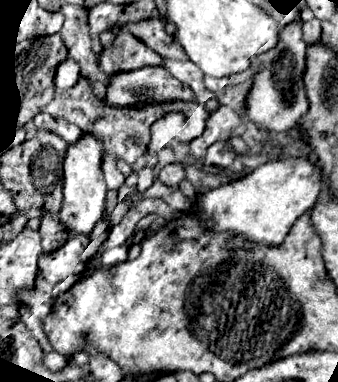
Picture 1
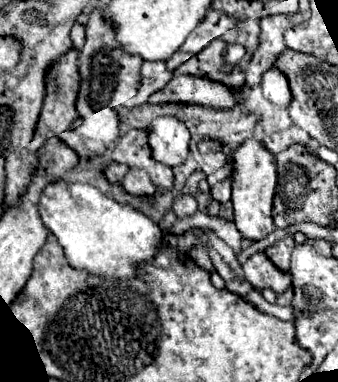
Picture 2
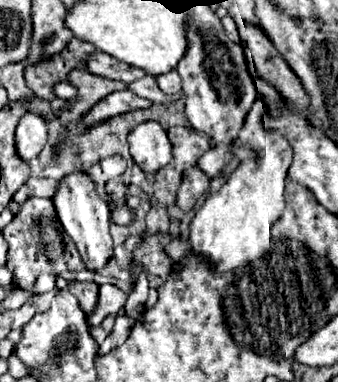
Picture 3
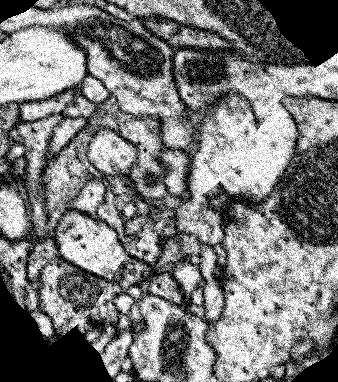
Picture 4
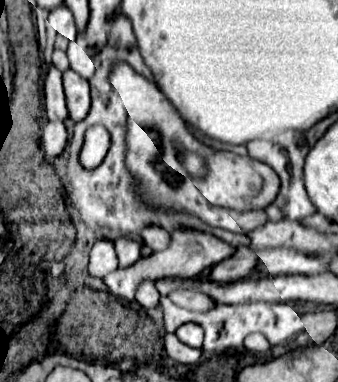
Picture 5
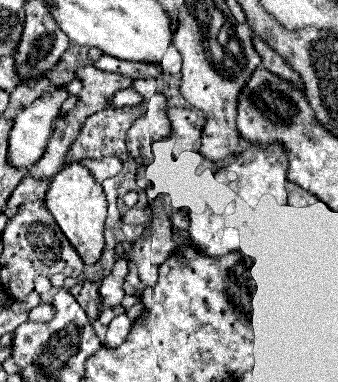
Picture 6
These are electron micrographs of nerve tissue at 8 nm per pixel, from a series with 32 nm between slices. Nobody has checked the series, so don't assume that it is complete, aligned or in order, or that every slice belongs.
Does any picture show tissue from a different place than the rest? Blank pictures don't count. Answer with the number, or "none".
5

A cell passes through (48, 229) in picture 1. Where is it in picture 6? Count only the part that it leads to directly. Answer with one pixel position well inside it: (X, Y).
(87, 293)

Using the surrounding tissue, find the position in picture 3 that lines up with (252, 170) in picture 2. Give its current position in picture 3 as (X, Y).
(81, 205)

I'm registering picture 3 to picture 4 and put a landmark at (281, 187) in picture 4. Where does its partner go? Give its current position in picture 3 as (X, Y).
(239, 275)

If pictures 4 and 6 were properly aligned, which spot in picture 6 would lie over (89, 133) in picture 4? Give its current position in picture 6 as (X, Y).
(140, 115)

